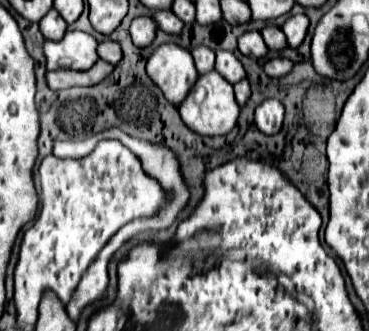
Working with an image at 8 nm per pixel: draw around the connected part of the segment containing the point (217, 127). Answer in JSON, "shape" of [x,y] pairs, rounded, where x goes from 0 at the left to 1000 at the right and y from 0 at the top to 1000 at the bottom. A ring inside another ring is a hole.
{"shape":[[[588,211],[545,224],[534,248],[556,260],[561,290],[545,314],[528,314],[518,290],[485,314],[496,369],[523,399],[550,411],[615,405],[648,350],[648,314],[637,308],[631,260]]]}

